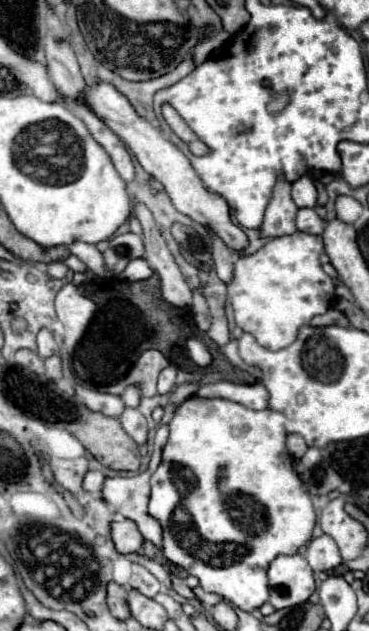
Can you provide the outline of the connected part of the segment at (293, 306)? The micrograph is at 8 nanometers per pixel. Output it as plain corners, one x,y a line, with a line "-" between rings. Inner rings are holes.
298,230
290,236
278,236
278,238
268,240
252,256
238,258
234,264
234,278
228,284
228,302
232,304
236,324
244,332
250,332
268,350
280,350
280,348
290,346
290,342
294,342
300,326
306,326
306,324
310,324
310,320
314,316
324,314
328,310
328,300
330,300
330,306
336,302
334,282
322,270
322,264
320,264
322,252
324,252
322,236
306,234
306,232

